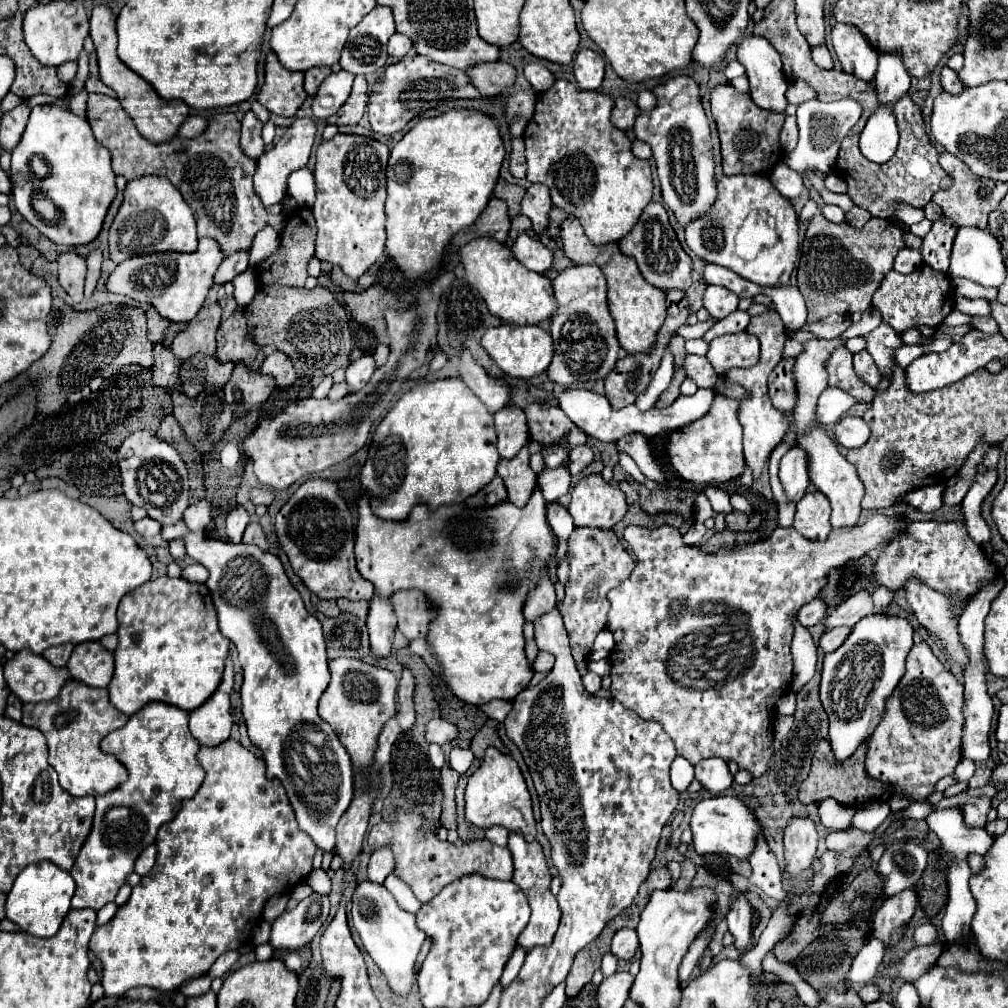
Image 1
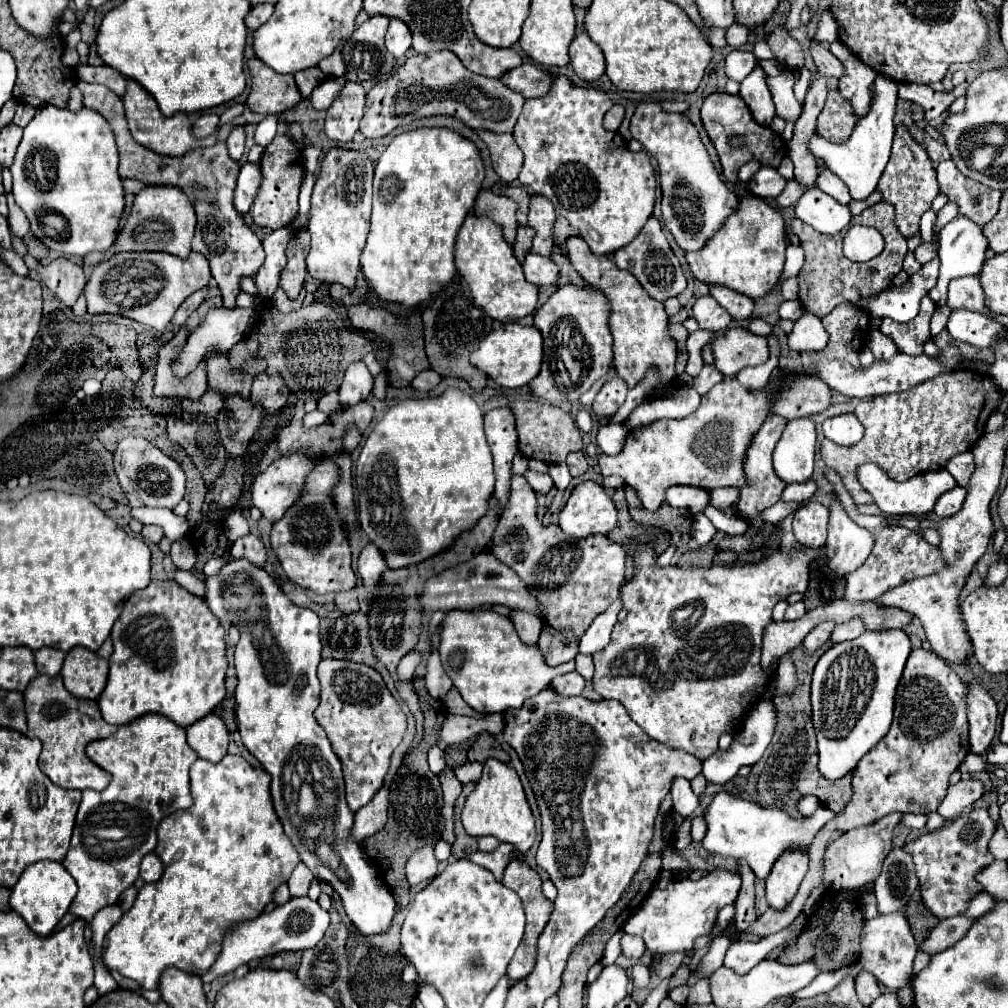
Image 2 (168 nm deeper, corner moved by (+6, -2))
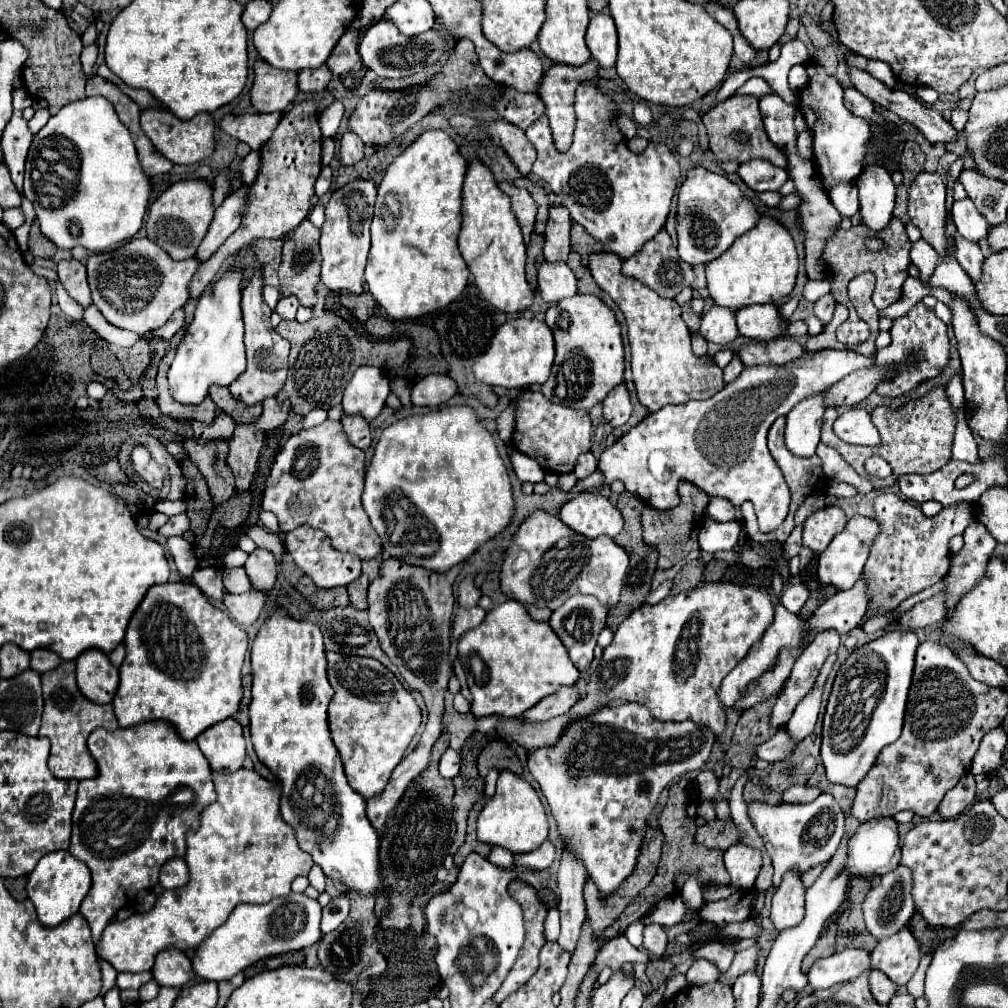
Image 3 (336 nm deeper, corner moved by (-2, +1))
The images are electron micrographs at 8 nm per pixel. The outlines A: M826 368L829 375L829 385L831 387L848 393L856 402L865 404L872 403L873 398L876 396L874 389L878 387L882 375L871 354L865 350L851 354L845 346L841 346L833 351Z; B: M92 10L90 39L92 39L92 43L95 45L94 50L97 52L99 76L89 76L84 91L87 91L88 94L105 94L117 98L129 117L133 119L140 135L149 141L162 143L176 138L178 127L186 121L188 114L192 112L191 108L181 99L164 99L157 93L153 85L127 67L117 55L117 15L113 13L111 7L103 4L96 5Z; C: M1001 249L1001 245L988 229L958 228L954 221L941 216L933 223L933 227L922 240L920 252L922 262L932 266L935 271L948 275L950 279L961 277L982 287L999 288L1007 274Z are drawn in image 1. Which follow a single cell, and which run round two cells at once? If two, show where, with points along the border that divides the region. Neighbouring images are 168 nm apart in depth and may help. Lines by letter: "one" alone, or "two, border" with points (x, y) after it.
A: two, border (852, 354), (851, 359), (854, 372), (873, 390)
B: two, border (98, 78), (115, 93), (116, 97)
C: two, border (958, 228), (953, 237), (949, 253), (947, 274)

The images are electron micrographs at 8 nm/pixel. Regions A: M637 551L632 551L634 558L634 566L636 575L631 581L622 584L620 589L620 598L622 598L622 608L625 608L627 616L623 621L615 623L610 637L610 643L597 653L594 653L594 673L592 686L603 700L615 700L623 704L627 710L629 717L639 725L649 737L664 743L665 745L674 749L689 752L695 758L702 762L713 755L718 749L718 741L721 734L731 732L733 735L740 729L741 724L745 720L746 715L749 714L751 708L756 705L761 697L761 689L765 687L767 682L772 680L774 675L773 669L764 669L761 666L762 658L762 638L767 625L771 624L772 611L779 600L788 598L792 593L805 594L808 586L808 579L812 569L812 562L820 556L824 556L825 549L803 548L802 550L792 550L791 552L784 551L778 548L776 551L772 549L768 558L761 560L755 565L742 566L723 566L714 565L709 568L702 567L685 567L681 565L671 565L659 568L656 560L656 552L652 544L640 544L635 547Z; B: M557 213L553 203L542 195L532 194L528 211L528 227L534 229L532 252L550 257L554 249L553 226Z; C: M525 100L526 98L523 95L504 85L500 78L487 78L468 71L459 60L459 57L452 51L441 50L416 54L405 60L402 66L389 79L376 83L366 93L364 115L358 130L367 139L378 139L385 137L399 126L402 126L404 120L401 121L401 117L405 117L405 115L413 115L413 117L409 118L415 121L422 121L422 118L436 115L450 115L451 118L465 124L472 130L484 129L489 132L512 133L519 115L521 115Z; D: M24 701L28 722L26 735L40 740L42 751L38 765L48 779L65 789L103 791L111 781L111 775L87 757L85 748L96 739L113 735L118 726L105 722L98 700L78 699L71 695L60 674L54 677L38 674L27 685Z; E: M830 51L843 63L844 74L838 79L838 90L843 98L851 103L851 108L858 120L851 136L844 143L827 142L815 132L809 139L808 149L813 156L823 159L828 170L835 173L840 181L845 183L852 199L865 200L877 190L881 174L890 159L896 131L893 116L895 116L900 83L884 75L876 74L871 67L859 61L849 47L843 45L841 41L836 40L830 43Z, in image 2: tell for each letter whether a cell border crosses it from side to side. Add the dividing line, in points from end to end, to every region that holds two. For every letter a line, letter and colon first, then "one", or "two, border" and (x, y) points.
A: one
B: one
C: one
D: one
E: two, border (877, 74), (871, 86), (870, 108), (865, 115), (858, 118)

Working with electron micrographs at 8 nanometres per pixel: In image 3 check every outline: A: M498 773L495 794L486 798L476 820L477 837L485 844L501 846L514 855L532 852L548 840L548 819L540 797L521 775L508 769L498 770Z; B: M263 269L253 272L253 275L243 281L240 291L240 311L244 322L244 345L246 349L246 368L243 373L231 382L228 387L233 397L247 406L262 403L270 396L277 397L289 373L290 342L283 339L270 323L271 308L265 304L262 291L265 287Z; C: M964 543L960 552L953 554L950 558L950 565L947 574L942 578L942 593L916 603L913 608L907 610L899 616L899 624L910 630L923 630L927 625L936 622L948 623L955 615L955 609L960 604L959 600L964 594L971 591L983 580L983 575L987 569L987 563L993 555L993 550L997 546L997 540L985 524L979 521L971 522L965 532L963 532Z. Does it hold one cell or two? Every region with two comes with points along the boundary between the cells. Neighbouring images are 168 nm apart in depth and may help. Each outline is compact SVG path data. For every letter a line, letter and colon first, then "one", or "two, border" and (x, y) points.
A: one
B: one
C: two, border (942, 593), (944, 597), (942, 621)

